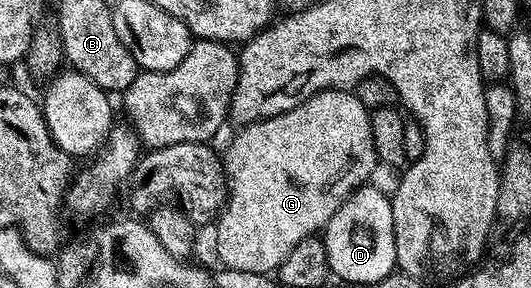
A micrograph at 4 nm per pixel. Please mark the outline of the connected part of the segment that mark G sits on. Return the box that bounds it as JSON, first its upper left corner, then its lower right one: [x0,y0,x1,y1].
[230,90,377,262]

